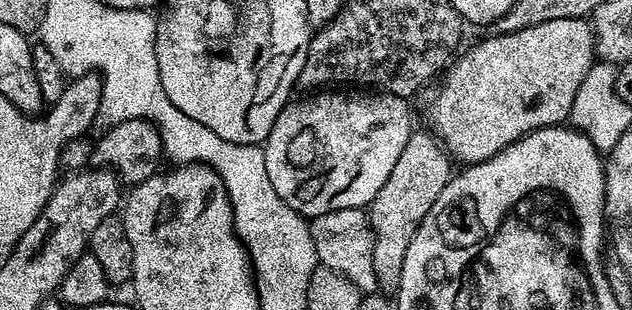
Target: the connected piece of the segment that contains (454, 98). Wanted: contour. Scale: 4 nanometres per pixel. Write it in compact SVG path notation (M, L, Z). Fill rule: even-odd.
M576 17L555 18L502 35L490 34L487 40L472 45L464 52L445 69L442 85L431 98L430 109L426 112L426 120L430 123L428 128L434 139L462 166L492 158L529 132L565 125L570 119L576 90L596 63L594 29L589 19Z

